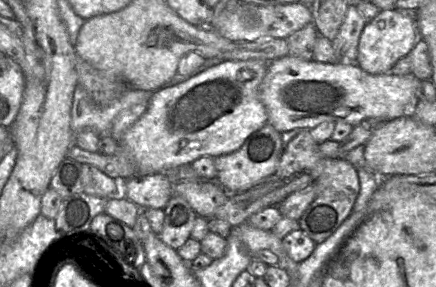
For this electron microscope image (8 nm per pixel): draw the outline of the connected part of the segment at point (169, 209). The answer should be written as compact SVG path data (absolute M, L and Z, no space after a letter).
M177 195L171 197L163 211L163 228L157 236L167 246L177 251L191 238L191 231L198 215L184 198Z

